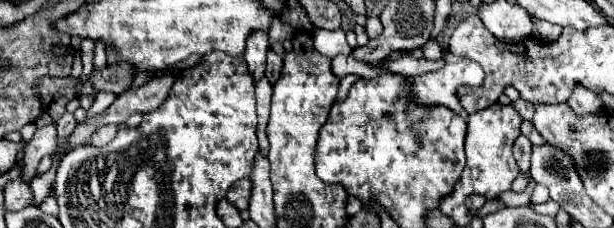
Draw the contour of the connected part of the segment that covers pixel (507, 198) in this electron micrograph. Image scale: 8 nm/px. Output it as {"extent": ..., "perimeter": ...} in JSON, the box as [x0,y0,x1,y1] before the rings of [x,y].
{"extent":[498,180,537,207],"perimeter":[[[530,180],[524,192],[515,193],[512,190],[508,190],[501,193],[498,198],[506,207],[528,206],[530,204],[530,198],[536,185],[537,183],[534,180]]]}

